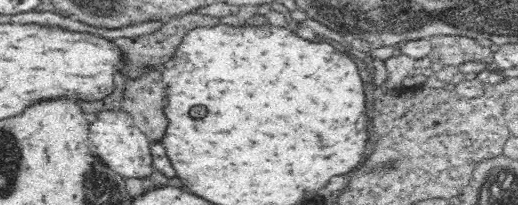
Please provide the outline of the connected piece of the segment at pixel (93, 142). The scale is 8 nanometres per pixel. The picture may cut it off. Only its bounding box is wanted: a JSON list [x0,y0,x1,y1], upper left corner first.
[90,111,153,178]

